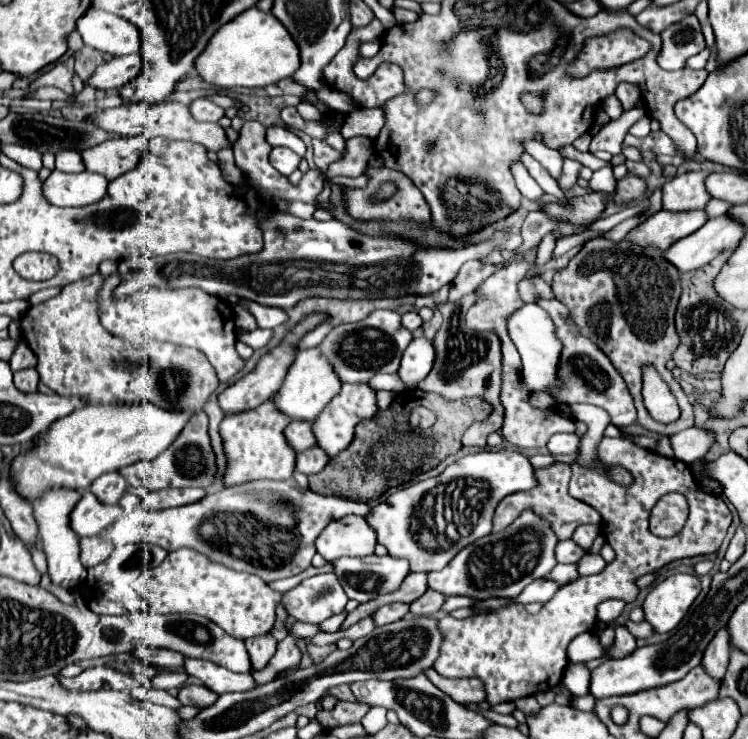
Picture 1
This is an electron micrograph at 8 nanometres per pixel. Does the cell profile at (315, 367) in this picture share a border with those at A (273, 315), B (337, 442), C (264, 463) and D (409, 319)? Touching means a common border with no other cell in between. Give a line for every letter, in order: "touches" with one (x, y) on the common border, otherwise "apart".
A: apart
B: touches (330, 401)
C: touches (280, 410)
D: apart

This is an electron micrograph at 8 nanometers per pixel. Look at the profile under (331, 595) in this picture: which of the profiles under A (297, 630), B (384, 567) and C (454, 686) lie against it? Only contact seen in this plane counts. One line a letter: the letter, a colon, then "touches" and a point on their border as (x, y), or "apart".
A: touches (308, 623)
B: touches (341, 585)
C: apart

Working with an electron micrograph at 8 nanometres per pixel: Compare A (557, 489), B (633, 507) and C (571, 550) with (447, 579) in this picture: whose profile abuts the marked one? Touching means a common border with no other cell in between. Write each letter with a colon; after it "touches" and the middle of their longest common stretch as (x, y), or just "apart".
A: touches (535, 513)
B: touches (495, 597)
C: touches (554, 552)

